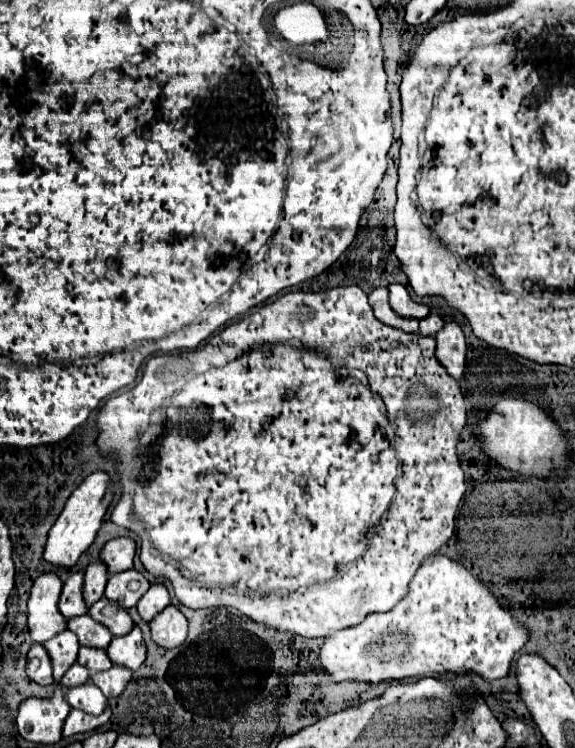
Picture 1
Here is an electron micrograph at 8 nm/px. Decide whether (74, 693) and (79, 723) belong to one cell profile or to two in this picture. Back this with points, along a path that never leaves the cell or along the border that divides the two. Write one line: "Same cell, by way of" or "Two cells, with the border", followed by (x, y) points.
Two cells, with the border (72, 709), (79, 709), (82, 710), (86, 715), (96, 717), (100, 716), (103, 712), (109, 710)

